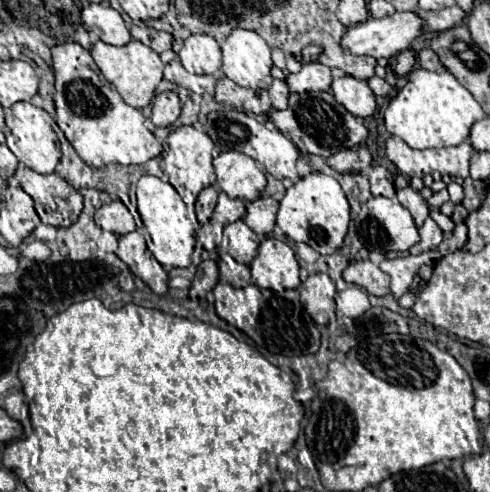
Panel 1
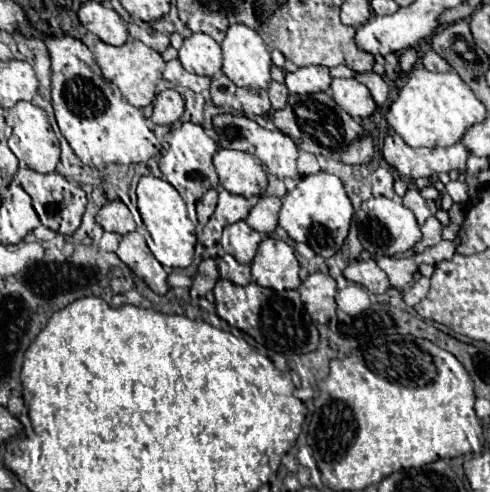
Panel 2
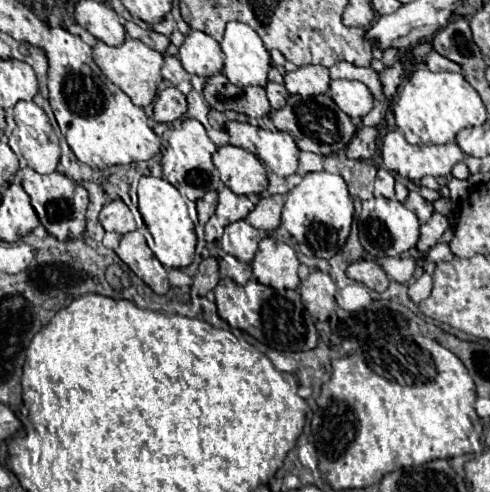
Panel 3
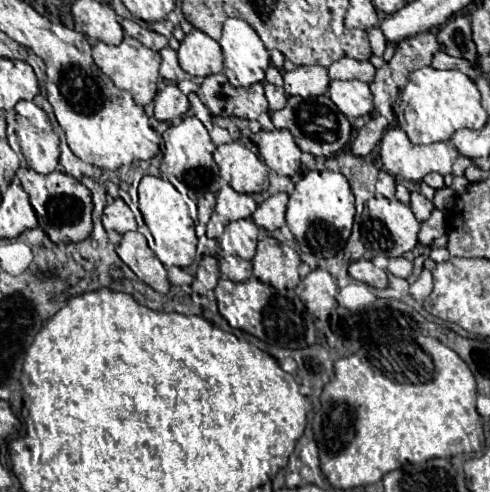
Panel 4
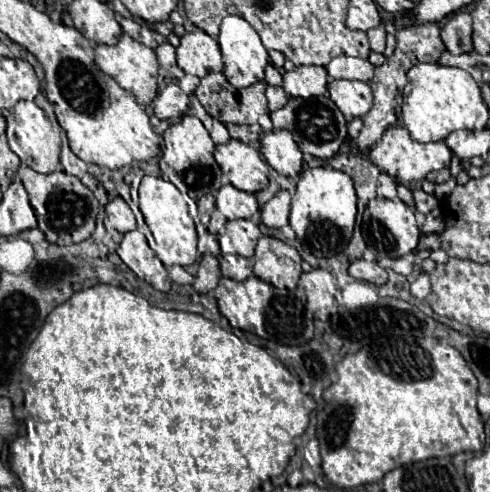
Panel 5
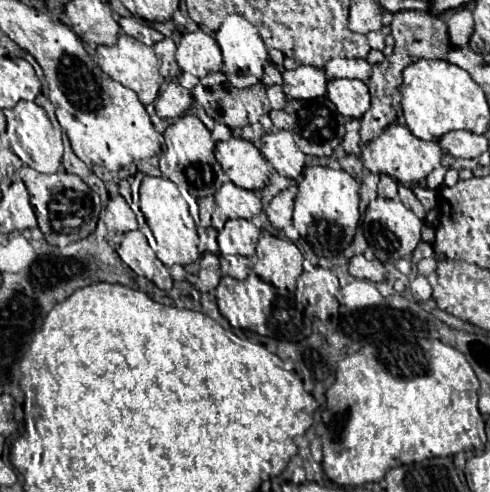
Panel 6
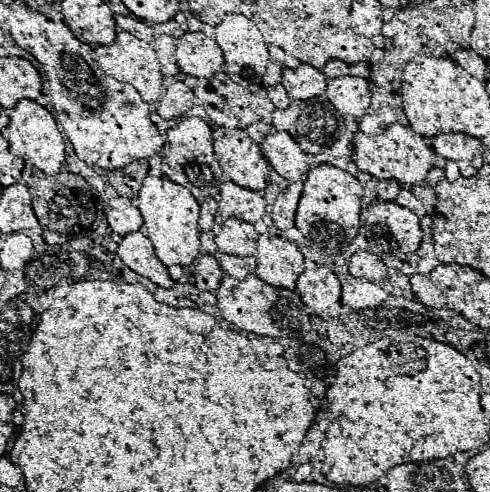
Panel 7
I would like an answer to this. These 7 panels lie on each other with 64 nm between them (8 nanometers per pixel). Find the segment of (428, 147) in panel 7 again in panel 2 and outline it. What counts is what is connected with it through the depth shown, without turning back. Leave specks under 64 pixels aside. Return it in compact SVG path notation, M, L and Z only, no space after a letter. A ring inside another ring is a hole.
M390 134L384 140L384 160L406 178L428 178L440 172L458 170L466 174L464 150L460 146L452 148L452 158L448 148L410 148L398 134Z

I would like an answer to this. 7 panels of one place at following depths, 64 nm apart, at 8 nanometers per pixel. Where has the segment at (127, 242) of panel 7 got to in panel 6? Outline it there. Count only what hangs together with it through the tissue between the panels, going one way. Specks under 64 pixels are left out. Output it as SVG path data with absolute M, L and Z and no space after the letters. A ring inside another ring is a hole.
M140 230L126 232L120 246L118 246L118 256L126 266L132 268L134 274L144 276L152 284L156 284L160 290L170 290L174 280L168 274L168 268L156 258L152 248L148 246L146 238L142 236Z

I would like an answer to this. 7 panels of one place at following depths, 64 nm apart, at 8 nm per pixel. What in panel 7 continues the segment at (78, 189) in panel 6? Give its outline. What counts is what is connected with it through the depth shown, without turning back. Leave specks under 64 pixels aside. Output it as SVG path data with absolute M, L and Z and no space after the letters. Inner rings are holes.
M26 166L22 170L22 180L32 196L32 208L38 218L38 224L42 228L42 238L46 244L58 246L68 240L80 238L88 232L94 232L98 228L98 222L104 218L106 208L104 208L98 192L78 174L64 170L54 176L46 176L44 172L38 172L38 170Z

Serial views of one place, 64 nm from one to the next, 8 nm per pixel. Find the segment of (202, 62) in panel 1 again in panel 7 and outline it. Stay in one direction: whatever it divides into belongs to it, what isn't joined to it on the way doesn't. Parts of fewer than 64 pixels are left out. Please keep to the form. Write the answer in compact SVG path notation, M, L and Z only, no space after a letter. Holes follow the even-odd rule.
M184 32L176 42L176 62L184 74L194 78L206 78L220 70L222 52L220 46L204 32Z

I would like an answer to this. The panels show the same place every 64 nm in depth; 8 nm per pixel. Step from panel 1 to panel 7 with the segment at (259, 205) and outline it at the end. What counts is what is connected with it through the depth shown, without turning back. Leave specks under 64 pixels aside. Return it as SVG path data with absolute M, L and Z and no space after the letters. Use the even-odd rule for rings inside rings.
M290 182L290 186L276 196L272 204L272 222L276 228L286 230L290 224L294 224L294 214L296 214L300 192L302 192L302 184Z

